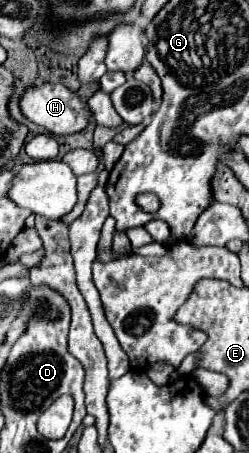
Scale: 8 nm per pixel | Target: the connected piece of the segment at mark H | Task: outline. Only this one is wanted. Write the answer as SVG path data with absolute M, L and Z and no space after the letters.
M41 83L35 87L29 87L21 99L21 111L27 119L31 119L33 123L45 127L49 133L53 135L71 135L71 133L79 133L83 131L89 123L91 123L91 111L89 105L85 101L81 101L81 97L67 89L65 85L57 83L51 87L51 83Z

